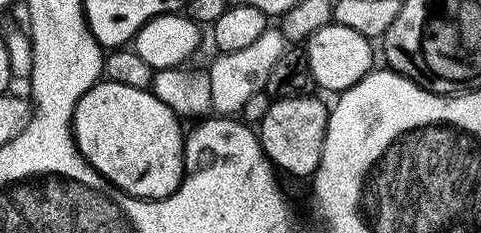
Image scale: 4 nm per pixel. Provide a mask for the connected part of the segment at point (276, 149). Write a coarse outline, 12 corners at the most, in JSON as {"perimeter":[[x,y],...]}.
{"perimeter":[[312,94],[272,100],[259,145],[280,173],[311,178],[329,108]]}

